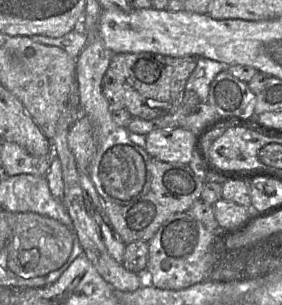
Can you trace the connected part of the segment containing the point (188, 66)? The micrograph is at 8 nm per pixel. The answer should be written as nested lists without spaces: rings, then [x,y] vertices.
[[[150,52],[114,53],[102,79],[111,109],[125,109],[132,117],[154,119],[174,108],[196,67],[194,56],[172,57]]]

